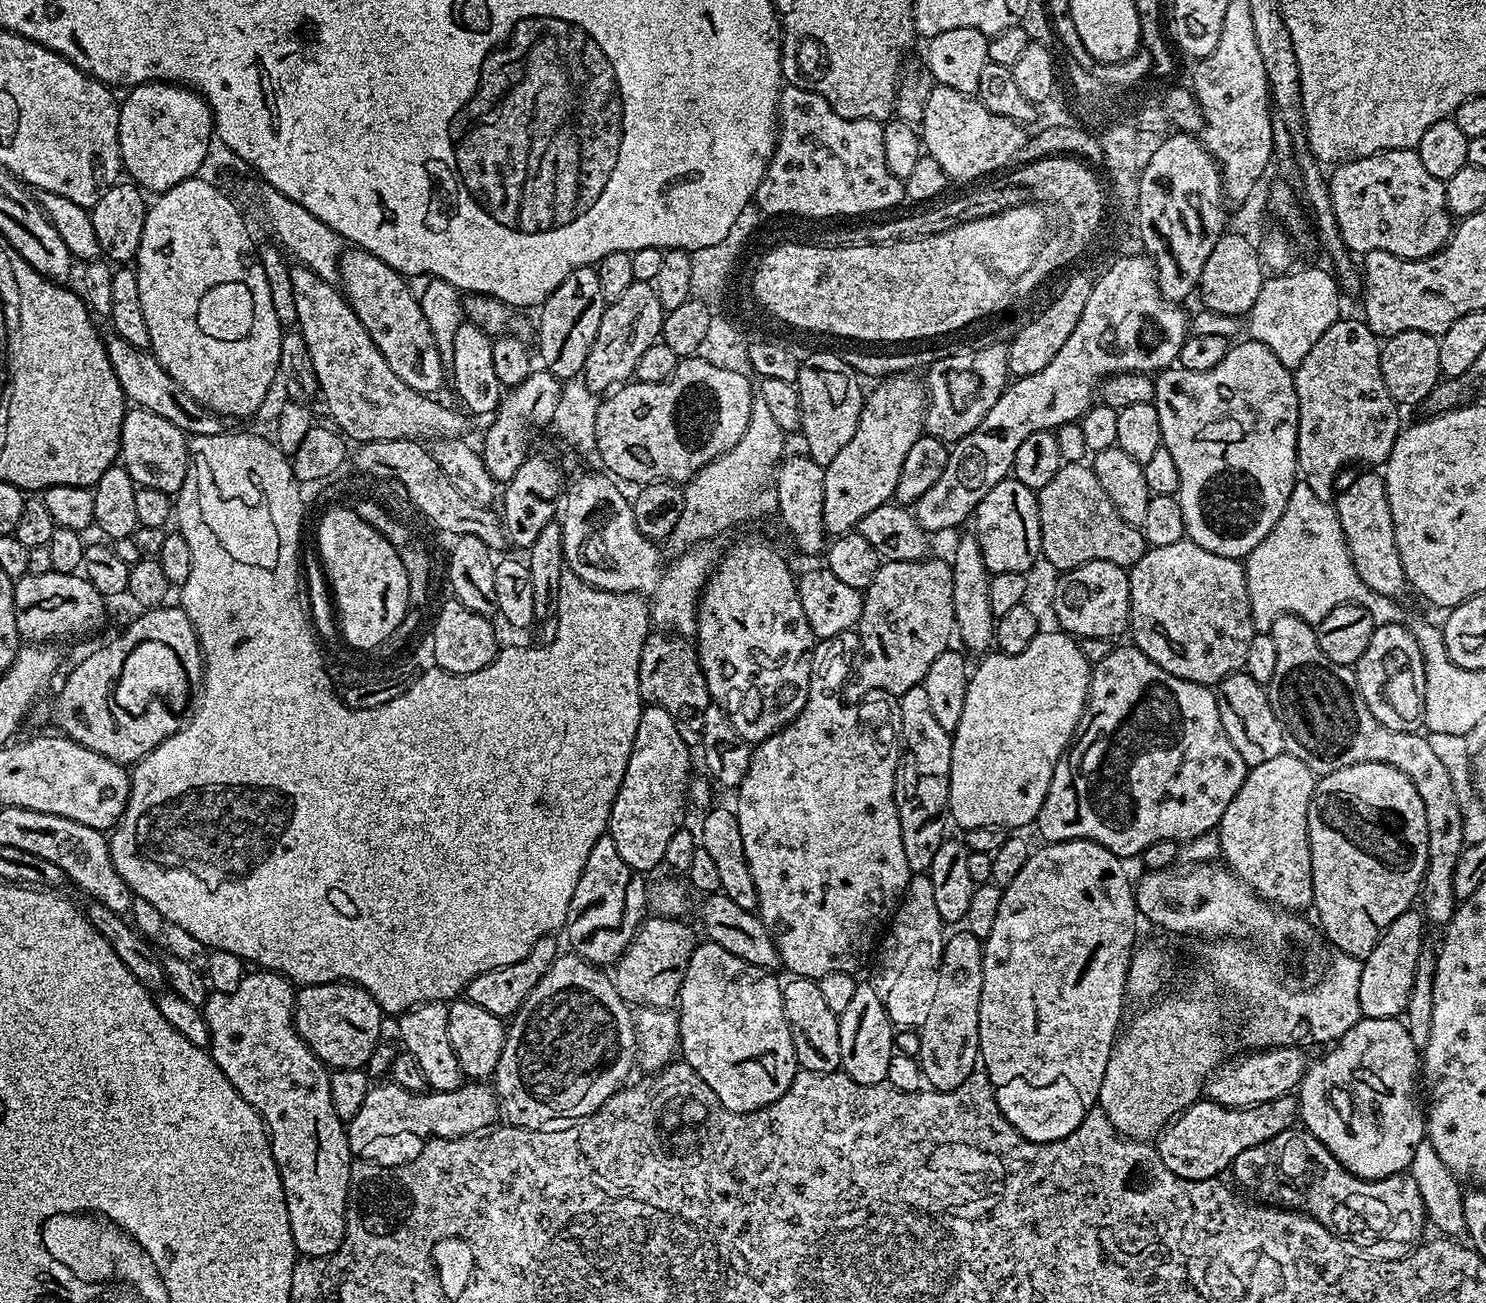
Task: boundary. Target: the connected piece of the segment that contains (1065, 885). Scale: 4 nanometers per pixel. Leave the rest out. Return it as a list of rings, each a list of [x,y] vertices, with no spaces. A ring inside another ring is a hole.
[[[1063,840],[1057,844],[1045,843],[1044,848],[1037,847],[1032,855],[1028,857],[1026,866],[1022,866],[1022,870],[1014,877],[1014,882],[1010,882],[1002,891],[1002,906],[998,906],[998,918],[994,918],[994,930],[990,930],[987,940],[983,941],[984,965],[982,966],[982,998],[980,999],[980,1060],[982,1061],[983,1071],[987,1072],[993,1089],[996,1093],[996,1101],[1000,1107],[1000,1113],[1018,1129],[1021,1134],[1028,1140],[1032,1140],[1035,1144],[1048,1144],[1052,1140],[1060,1140],[1063,1136],[1069,1136],[1073,1130],[1079,1126],[1087,1109],[1093,1107],[1100,1099],[1100,1087],[1102,1086],[1102,1078],[1106,1074],[1106,1062],[1110,1062],[1110,1054],[1112,1046],[1118,1039],[1118,1033],[1122,1028],[1122,1020],[1120,1024],[1120,1015],[1124,1012],[1124,1000],[1126,1001],[1126,993],[1128,990],[1128,967],[1132,961],[1132,953],[1137,947],[1136,944],[1136,920],[1138,921],[1138,913],[1136,910],[1136,893],[1134,891],[1133,881],[1128,881],[1128,872],[1124,869],[1125,861],[1121,857],[1116,856],[1110,850],[1106,850],[1101,844],[1096,844],[1092,840]],[[1045,1108],[1044,1116],[1048,1120],[1052,1120],[1049,1124],[1040,1124],[1044,1120],[1044,1116],[1040,1111]]]

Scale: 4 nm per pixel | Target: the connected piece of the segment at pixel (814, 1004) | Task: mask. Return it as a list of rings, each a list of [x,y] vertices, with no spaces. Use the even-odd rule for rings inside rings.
[[[792,978],[789,981],[789,984],[783,985],[784,1013],[786,1014],[786,1022],[790,1026],[797,1065],[806,1072],[837,1071],[840,1068],[840,1059],[842,1058],[842,1046],[838,1046],[838,1026],[840,1025],[838,1017],[834,1014],[834,1010],[830,1010],[830,1005],[825,1002],[817,981],[803,978]]]

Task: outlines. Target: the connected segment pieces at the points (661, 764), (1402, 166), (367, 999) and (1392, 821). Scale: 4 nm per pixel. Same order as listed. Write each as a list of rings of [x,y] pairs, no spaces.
[[[649,704],[641,707],[638,734],[634,734],[630,762],[626,762],[626,774],[622,778],[622,786],[614,798],[608,819],[608,832],[614,838],[614,846],[618,846],[618,854],[622,854],[622,862],[641,874],[648,874],[651,868],[661,867],[670,838],[674,838],[674,834],[685,823],[684,804],[688,800],[688,786],[693,775],[692,756],[688,753],[688,744],[676,724],[679,724],[677,717],[662,710],[662,706]]]
[[[1395,148],[1389,152],[1375,152],[1372,156],[1337,163],[1328,176],[1328,189],[1334,218],[1338,220],[1338,230],[1353,254],[1382,250],[1403,260],[1421,260],[1434,255],[1452,236],[1454,217],[1446,206],[1444,181],[1434,178],[1434,174],[1422,166],[1419,151]]]
[[[335,980],[325,984],[305,984],[296,992],[296,1009],[292,1012],[292,1021],[306,1046],[329,1069],[342,1068],[363,1069],[374,1054],[377,1044],[381,1043],[380,1031],[384,1028],[386,1013],[380,1009],[378,1002],[361,984],[346,980]]]
[[[1355,764],[1320,776],[1316,781],[1316,789],[1308,807],[1308,845],[1312,855],[1312,902],[1318,924],[1320,919],[1319,927],[1322,929],[1323,939],[1327,943],[1329,940],[1336,947],[1337,953],[1353,956],[1355,960],[1362,962],[1370,954],[1370,950],[1374,950],[1386,926],[1390,926],[1390,922],[1394,922],[1398,914],[1409,911],[1417,903],[1420,885],[1424,883],[1424,871],[1428,865],[1428,823],[1426,810],[1422,806],[1422,798],[1418,798],[1418,790],[1414,790],[1414,782],[1410,782],[1406,774],[1402,774],[1389,764]]]

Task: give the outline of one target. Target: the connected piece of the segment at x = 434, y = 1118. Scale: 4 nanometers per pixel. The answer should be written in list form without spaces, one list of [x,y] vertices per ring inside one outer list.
[[[465,1082],[453,1092],[411,1092],[401,1084],[377,1084],[380,1084],[377,1088],[376,1085],[369,1087],[366,1102],[362,1102],[358,1114],[347,1121],[346,1131],[353,1157],[387,1168],[412,1159],[412,1136],[417,1136],[420,1142],[429,1138],[449,1140],[459,1136],[475,1136],[493,1127],[501,1115],[496,1089],[488,1082]]]

